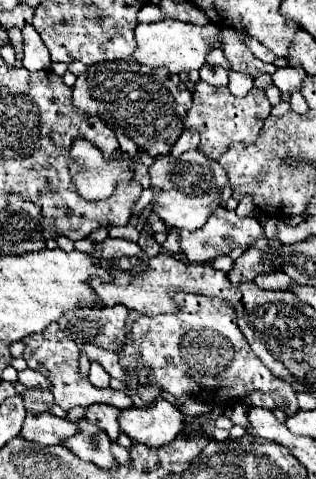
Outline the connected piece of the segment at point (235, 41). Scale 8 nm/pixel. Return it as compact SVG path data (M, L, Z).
M222 29L222 37L224 37L224 57L230 65L232 71L240 71L240 73L248 73L252 77L268 73L272 75L276 71L276 67L272 63L262 63L260 59L256 59L252 55L252 51L242 43L244 33L236 31L236 29Z

